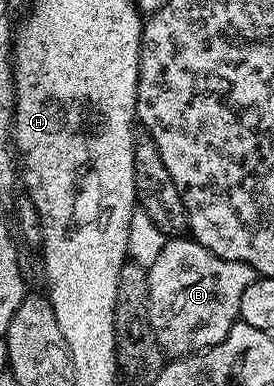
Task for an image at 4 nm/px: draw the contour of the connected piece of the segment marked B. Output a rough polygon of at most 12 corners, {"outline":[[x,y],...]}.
{"outline":[[167,238],[148,268],[167,357],[220,345],[252,265]]}

